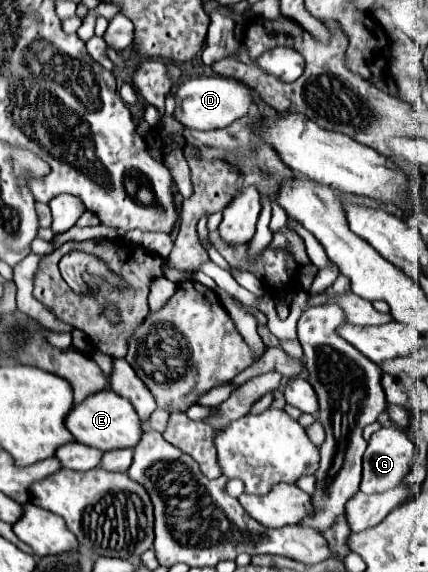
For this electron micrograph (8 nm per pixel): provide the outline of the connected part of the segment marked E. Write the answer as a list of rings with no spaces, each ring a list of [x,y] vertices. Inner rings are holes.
[[[106,387],[104,391],[98,391],[96,395],[88,395],[84,403],[78,403],[72,407],[72,411],[66,415],[66,429],[74,435],[78,443],[96,447],[100,451],[110,451],[110,449],[122,449],[122,447],[134,447],[140,437],[140,419],[128,399],[122,395],[116,395]]]

